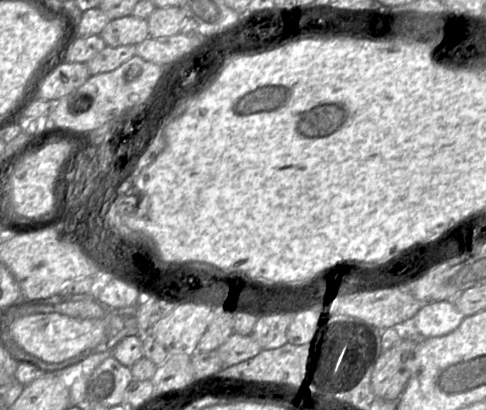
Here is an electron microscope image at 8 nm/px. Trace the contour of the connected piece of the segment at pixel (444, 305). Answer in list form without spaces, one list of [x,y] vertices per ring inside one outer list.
[[[452,300],[434,301],[421,308],[412,318],[392,327],[401,339],[425,340],[454,331],[465,317]]]

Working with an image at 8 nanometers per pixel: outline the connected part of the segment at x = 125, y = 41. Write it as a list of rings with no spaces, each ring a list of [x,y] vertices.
[[[132,15],[111,19],[99,35],[106,46],[137,45],[149,37],[147,19]]]

